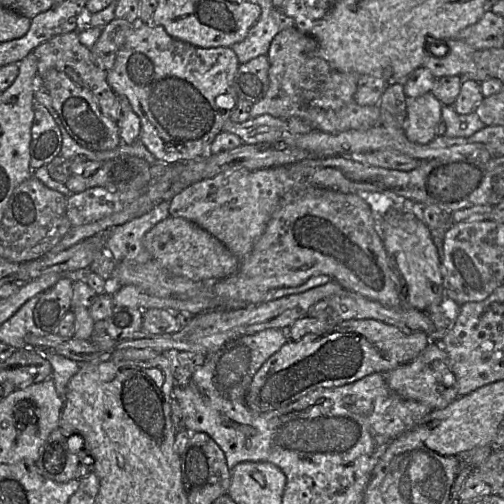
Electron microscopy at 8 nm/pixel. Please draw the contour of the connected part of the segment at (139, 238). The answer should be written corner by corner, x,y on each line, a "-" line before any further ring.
170,200
162,201
148,213
114,226
104,233
104,249
115,263
134,261
142,264
151,260
143,238
157,223
170,216
169,207

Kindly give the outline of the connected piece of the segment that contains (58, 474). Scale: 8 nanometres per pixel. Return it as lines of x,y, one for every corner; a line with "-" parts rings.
56,428
39,451
36,466
47,479
66,483
93,472
94,458
83,448
72,452
61,428

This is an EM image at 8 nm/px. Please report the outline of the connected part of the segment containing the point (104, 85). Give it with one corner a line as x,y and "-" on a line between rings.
72,31
66,34
59,34
41,43
32,52
38,59
37,74
41,79
51,69
64,70
71,68
91,90
101,112
108,118
117,122
118,100
107,82
107,71
98,67
91,55
90,49
81,44
78,38
79,32

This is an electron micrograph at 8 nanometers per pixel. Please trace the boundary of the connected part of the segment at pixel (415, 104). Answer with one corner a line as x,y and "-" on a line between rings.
431,92
417,98
407,97
405,134
409,141
427,144
436,137
442,106

